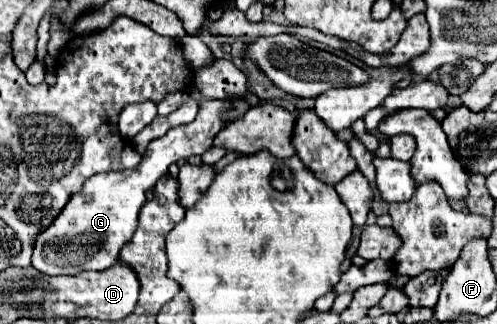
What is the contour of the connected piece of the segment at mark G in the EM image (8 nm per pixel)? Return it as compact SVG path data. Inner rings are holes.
M195 85L185 89L191 97L199 101L199 113L193 123L171 129L167 135L153 139L147 145L141 165L135 171L111 171L99 173L85 181L81 193L73 195L53 225L37 237L33 249L33 267L45 275L77 275L81 271L103 271L119 259L123 243L127 243L137 227L137 213L145 203L145 191L153 189L161 175L167 173L171 163L187 161L191 155L203 155L211 145L213 137L225 127L225 111L233 111L233 103L245 101L249 107L259 103L253 91L243 97L223 97L207 99Z

